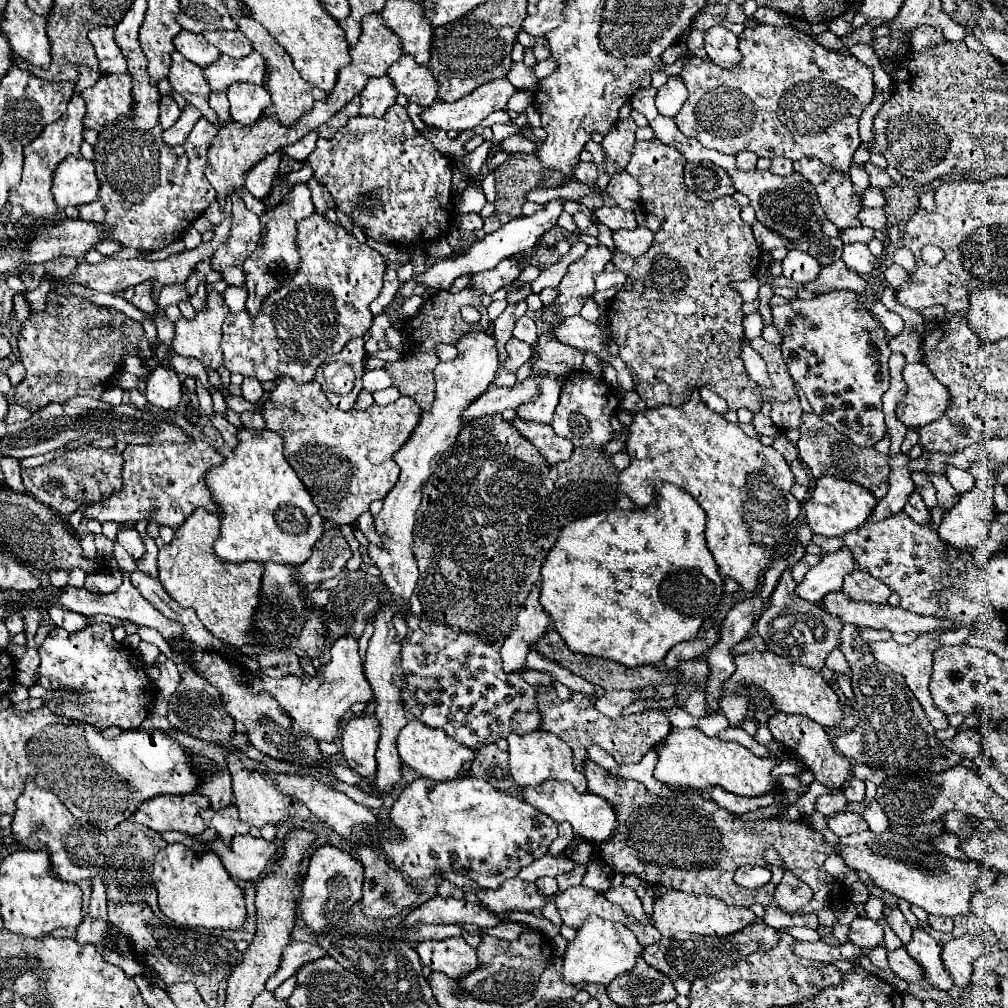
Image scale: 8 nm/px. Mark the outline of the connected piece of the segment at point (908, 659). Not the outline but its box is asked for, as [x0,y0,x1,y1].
[869,630,969,730]

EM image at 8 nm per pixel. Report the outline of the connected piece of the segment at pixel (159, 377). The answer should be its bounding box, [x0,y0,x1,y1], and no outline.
[145,366,183,410]

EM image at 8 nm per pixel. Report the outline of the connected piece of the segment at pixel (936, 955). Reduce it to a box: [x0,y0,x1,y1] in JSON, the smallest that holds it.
[907,928,953,990]

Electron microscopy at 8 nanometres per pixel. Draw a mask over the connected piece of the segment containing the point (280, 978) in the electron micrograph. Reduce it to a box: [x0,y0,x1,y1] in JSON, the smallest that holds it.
[265,942,325,992]

